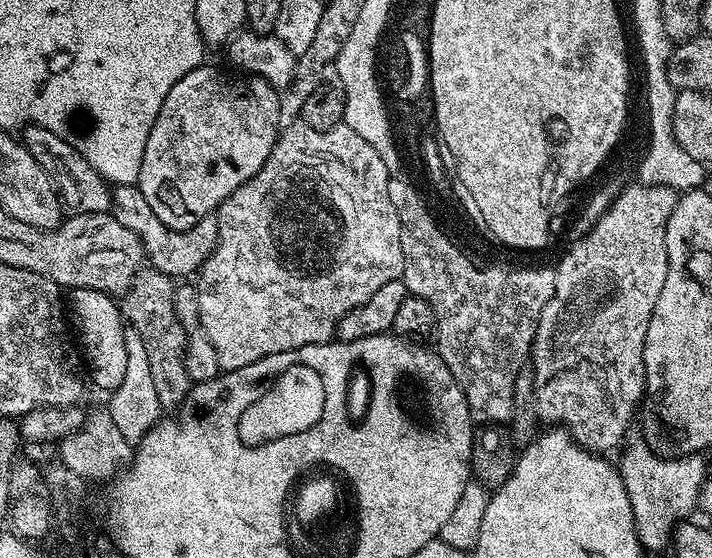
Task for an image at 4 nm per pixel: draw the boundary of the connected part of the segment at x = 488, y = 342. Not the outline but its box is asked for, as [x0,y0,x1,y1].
[388,180,556,425]

